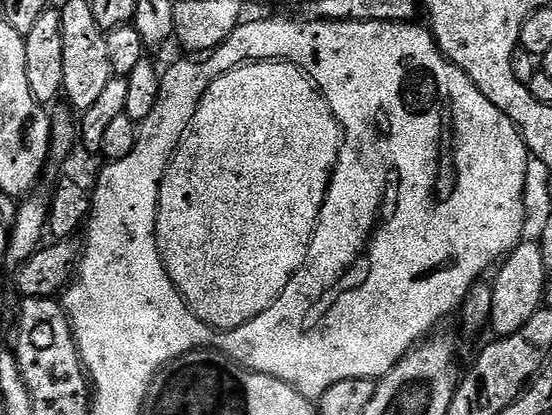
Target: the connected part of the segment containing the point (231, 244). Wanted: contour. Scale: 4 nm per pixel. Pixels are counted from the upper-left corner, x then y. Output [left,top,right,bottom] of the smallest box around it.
[155,60,343,330]

